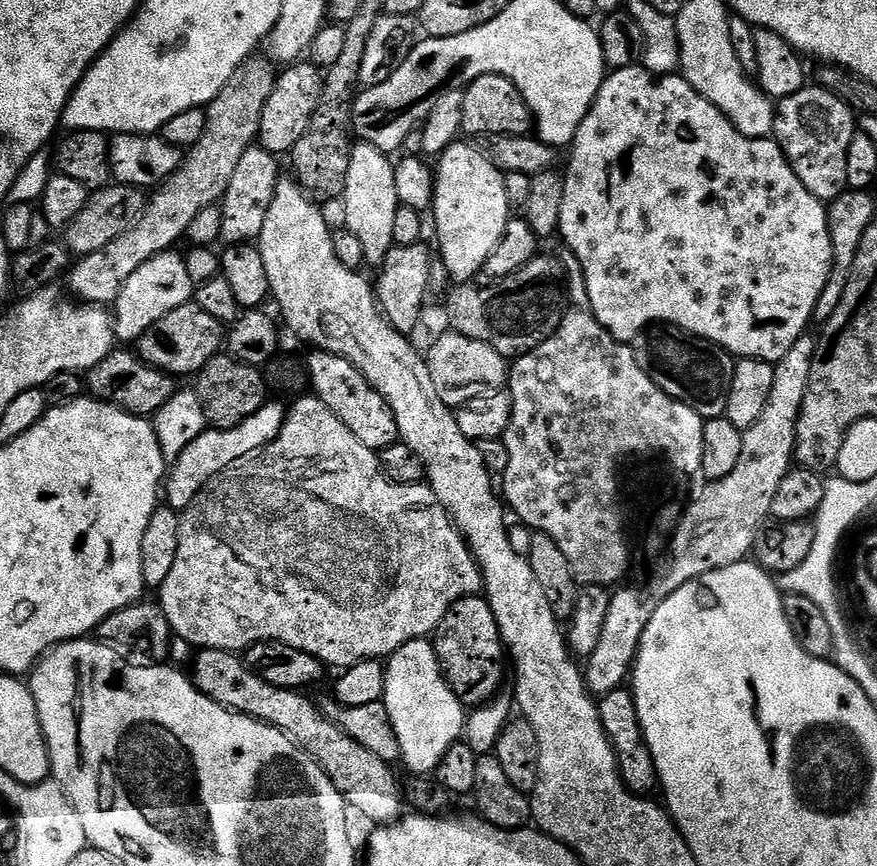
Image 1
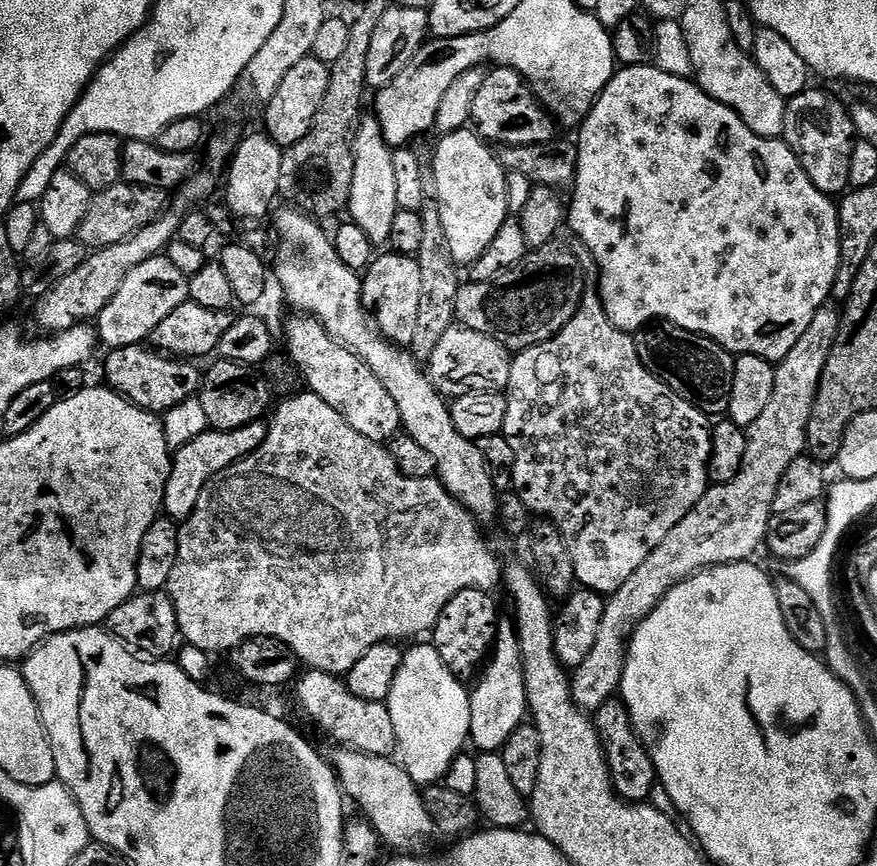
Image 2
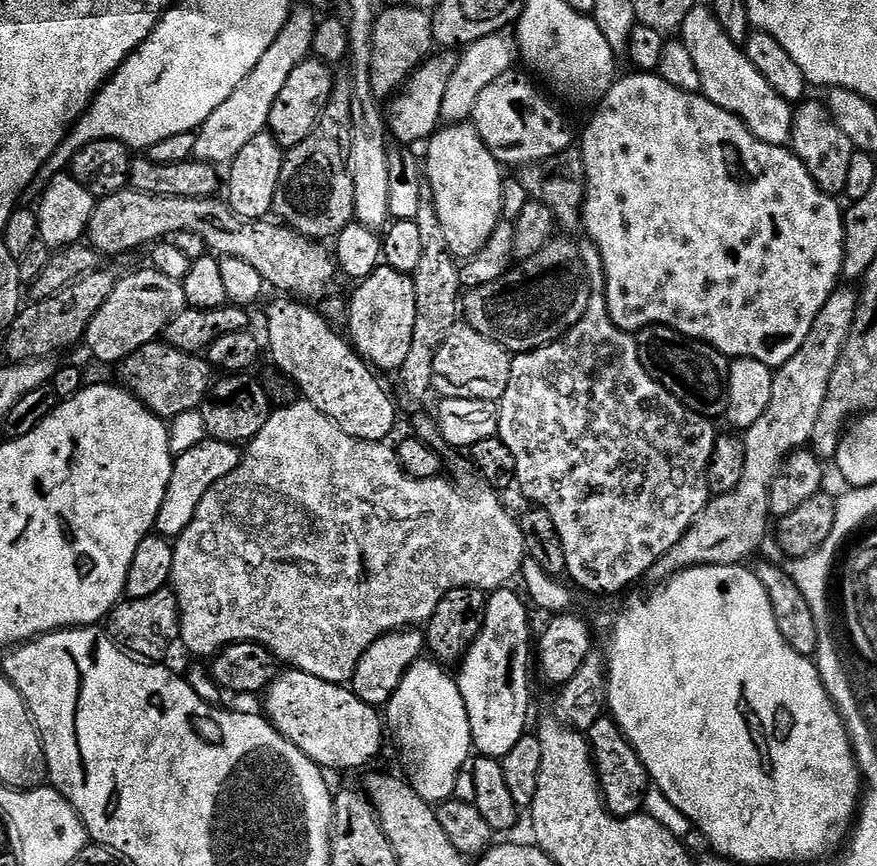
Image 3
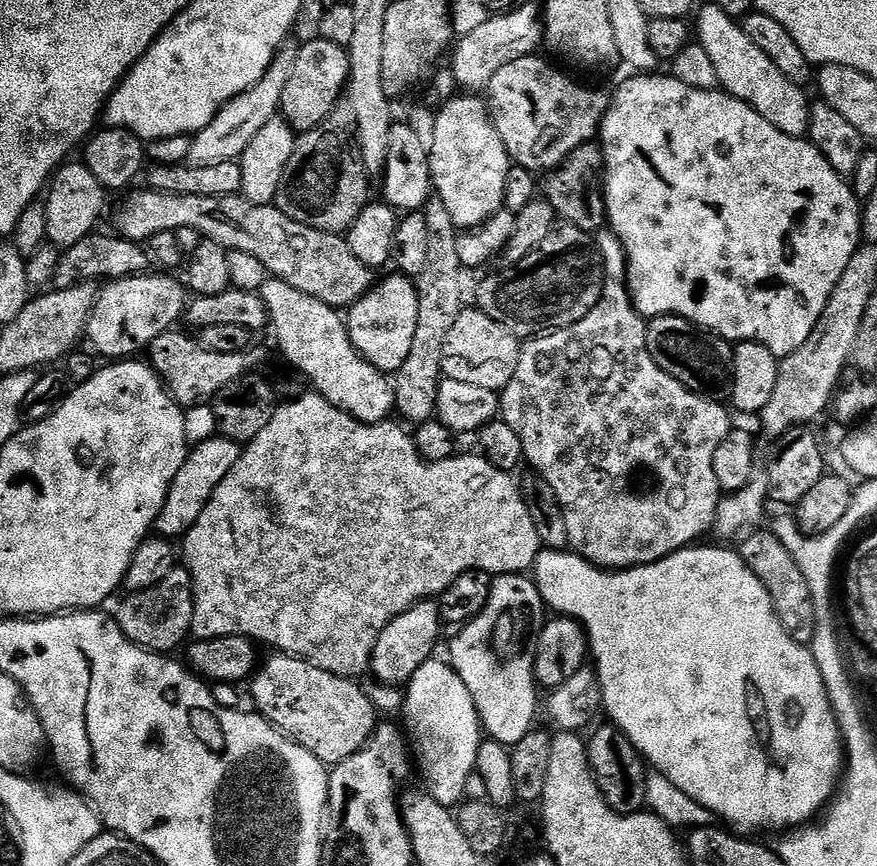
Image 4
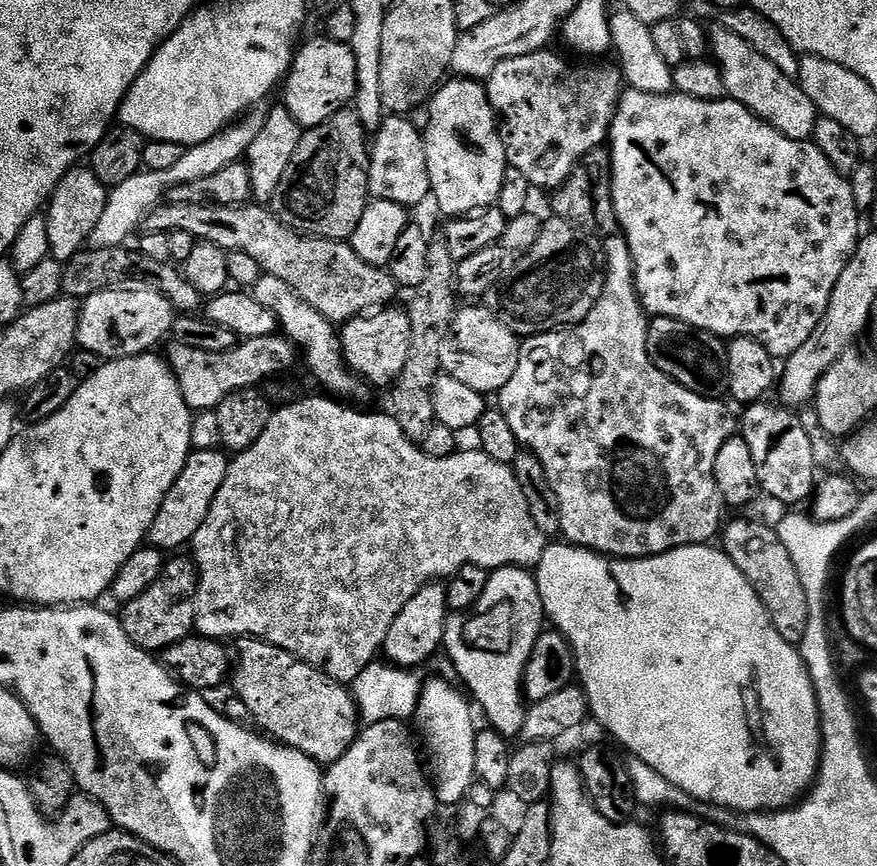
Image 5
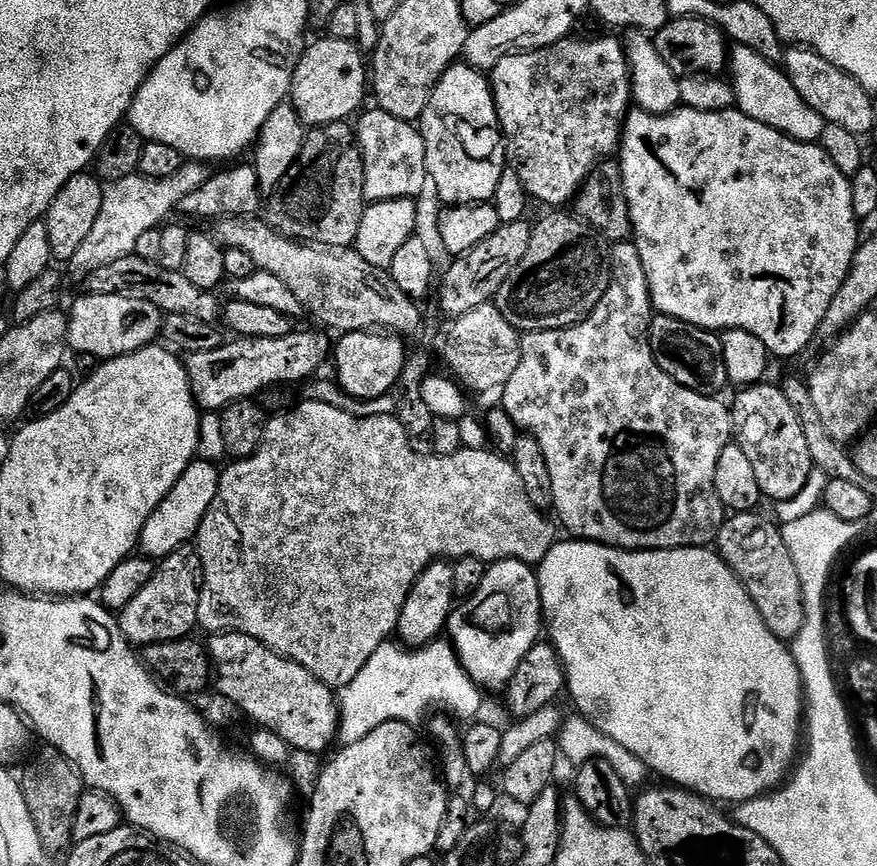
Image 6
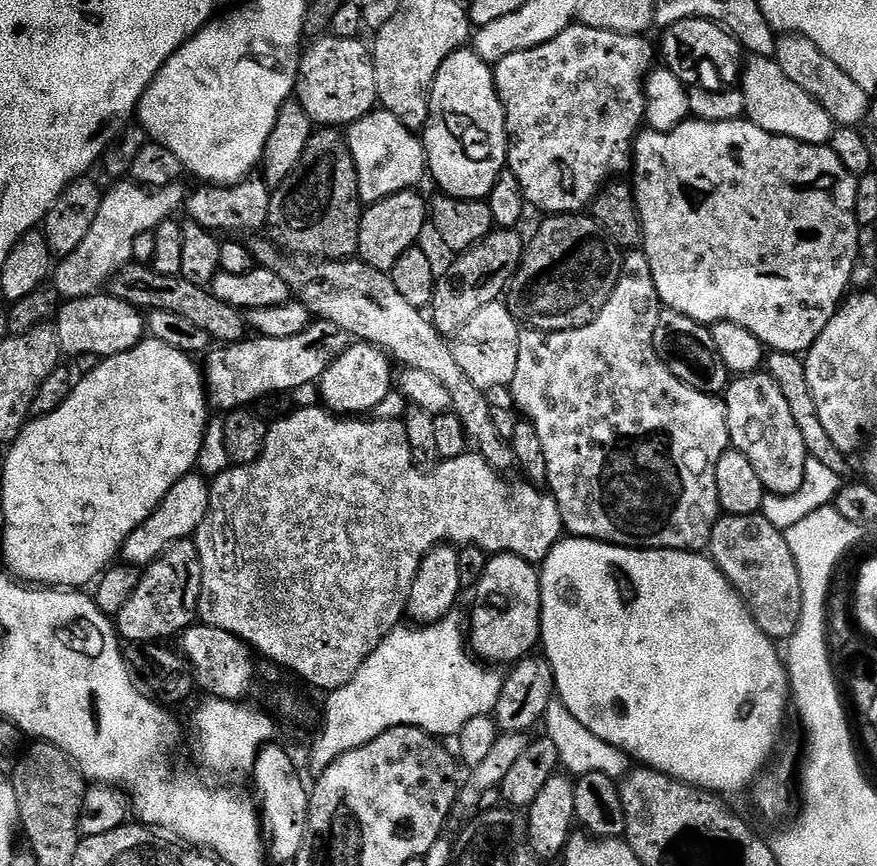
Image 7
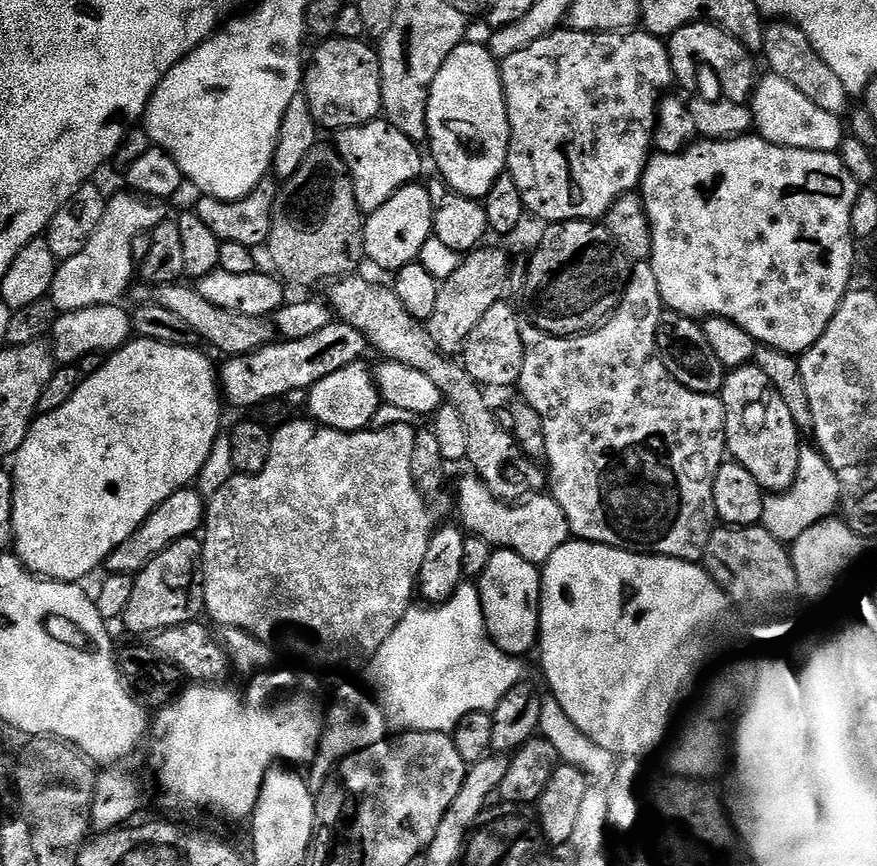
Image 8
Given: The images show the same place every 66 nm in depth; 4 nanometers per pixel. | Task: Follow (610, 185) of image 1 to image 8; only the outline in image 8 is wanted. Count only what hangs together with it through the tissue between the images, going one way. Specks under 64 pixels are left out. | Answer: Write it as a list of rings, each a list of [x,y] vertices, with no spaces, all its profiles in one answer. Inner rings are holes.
[[[758,134],[734,136],[731,140],[700,138],[688,145],[683,152],[657,151],[644,167],[644,177],[638,189],[644,198],[646,214],[652,227],[652,254],[650,263],[654,278],[658,278],[658,290],[664,300],[665,309],[680,312],[693,318],[721,316],[746,330],[757,345],[765,344],[783,352],[803,354],[806,349],[818,342],[830,326],[844,295],[850,291],[848,284],[852,280],[852,267],[856,264],[857,241],[850,230],[850,210],[854,210],[858,185],[854,174],[842,162],[840,155],[834,152],[815,152],[778,146],[766,142]]]

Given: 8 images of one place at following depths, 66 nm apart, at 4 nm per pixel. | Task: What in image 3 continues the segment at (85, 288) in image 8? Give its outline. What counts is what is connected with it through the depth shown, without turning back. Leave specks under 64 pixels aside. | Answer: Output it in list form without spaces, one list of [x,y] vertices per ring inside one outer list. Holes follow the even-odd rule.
[[[293,7],[286,18],[286,26],[282,26],[270,50],[262,54],[258,66],[254,66],[254,70],[250,70],[242,86],[238,86],[238,90],[234,90],[234,94],[230,94],[230,98],[226,98],[226,102],[222,102],[222,106],[218,106],[214,114],[210,114],[210,118],[206,118],[206,122],[196,132],[195,159],[204,160],[213,166],[227,165],[238,154],[238,150],[242,150],[242,146],[250,142],[250,138],[268,128],[270,109],[278,99],[282,86],[286,86],[286,81],[290,79],[294,66],[313,55],[312,43],[318,16],[315,16],[317,13],[311,7],[309,8]]]

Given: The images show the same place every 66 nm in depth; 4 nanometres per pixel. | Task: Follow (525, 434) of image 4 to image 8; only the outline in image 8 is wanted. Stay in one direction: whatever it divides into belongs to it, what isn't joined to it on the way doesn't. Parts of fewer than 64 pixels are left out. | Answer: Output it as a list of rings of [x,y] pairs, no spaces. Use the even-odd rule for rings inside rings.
[[[636,262],[631,265],[628,285],[620,297],[618,317],[620,328],[601,326],[591,332],[582,332],[578,336],[552,336],[531,322],[521,323],[524,361],[518,381],[519,395],[538,414],[544,427],[544,454],[546,463],[546,484],[550,494],[558,502],[562,514],[568,523],[569,533],[577,540],[589,540],[592,544],[609,544],[611,548],[629,550],[647,550],[658,556],[673,556],[679,560],[695,561],[703,553],[708,542],[708,534],[714,527],[716,507],[714,506],[714,478],[720,465],[725,463],[728,439],[726,438],[726,410],[719,395],[698,394],[682,386],[666,370],[656,353],[656,331],[660,316],[665,311],[664,300],[658,290],[658,278],[654,278],[651,263]]]

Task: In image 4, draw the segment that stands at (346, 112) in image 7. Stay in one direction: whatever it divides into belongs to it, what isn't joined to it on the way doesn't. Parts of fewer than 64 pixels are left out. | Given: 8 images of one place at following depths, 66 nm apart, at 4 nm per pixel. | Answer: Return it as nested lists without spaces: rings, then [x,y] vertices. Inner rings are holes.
[[[319,38],[308,40],[296,49],[296,61],[290,79],[286,81],[286,91],[282,94],[279,115],[298,134],[308,132],[324,123],[334,106],[345,95],[350,74],[350,58],[347,48],[334,46]]]

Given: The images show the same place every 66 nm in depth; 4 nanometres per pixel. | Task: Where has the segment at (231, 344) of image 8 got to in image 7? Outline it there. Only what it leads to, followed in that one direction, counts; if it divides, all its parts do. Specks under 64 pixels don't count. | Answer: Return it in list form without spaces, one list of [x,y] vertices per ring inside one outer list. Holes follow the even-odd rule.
[[[129,262],[120,269],[110,281],[111,295],[125,300],[141,310],[170,310],[174,314],[182,314],[182,318],[194,322],[194,326],[202,326],[213,341],[221,345],[237,344],[246,336],[246,316],[235,304],[222,302],[222,298],[214,298],[214,294],[205,286],[194,286],[194,282],[186,282],[182,275],[158,274],[151,266]]]

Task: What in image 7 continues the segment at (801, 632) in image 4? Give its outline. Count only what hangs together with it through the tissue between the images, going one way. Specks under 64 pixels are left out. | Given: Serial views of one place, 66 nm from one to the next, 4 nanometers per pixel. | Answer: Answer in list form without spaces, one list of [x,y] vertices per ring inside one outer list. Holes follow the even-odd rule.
[[[761,514],[755,516],[721,515],[716,521],[707,551],[710,559],[720,567],[720,573],[732,583],[745,606],[752,612],[756,625],[773,641],[784,642],[794,634],[800,621],[802,610],[802,582],[798,574],[798,566],[794,562],[794,554],[788,545],[788,537],[783,531],[776,529]]]

